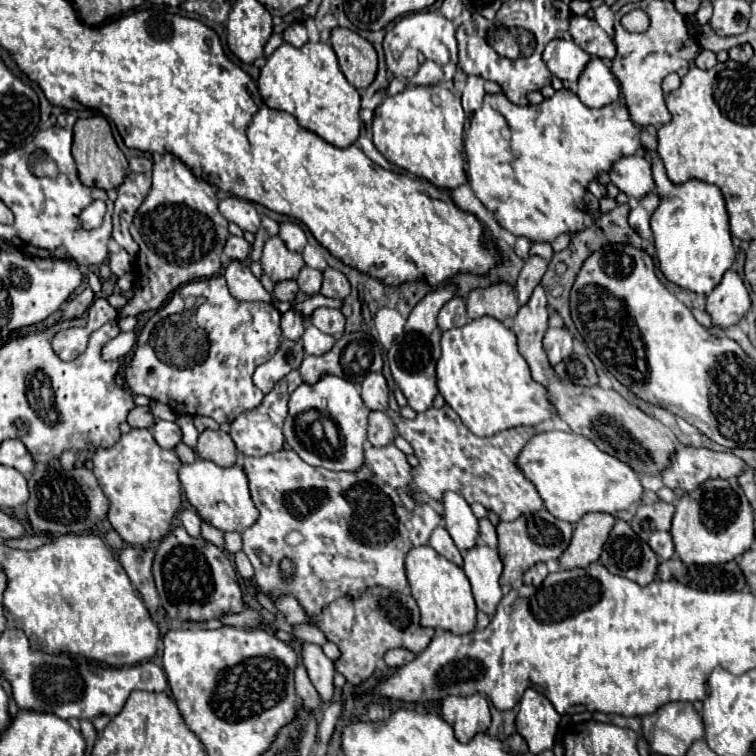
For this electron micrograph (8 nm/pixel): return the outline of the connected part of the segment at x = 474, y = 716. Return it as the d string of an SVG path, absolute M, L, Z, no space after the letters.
M472 694L472 696L448 696L442 702L442 718L454 728L456 740L460 742L470 742L472 736L486 732L490 728L490 710L488 710L488 698L482 694Z

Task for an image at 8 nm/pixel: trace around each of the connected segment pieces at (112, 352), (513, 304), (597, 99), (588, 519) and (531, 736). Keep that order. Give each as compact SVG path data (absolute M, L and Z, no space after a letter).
M121 332L116 338L108 340L102 346L102 358L104 360L120 360L120 358L128 356L134 348L136 336L134 332Z
M498 282L486 288L474 288L466 296L468 318L492 316L496 320L504 320L506 316L516 316L518 302L514 288L506 282Z
M592 58L578 78L576 94L588 108L604 108L618 100L620 88L612 70L600 58Z
M604 512L584 514L582 520L574 526L572 544L558 558L560 570L588 568L592 562L598 562L602 546L614 526L614 518Z
M528 688L518 704L516 714L516 728L526 740L528 750L532 754L550 750L554 746L558 724L560 714L554 710L552 702L544 694Z

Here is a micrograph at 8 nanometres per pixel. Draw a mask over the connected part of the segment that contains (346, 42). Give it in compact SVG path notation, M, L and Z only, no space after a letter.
M334 28L330 34L330 44L338 56L338 64L346 80L354 88L368 88L378 66L374 46L348 28Z

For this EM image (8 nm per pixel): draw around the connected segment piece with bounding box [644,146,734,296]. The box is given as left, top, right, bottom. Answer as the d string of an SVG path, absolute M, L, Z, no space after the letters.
M644 146L644 150L652 164L658 194L662 196L660 206L654 210L650 222L660 270L670 282L678 284L680 288L706 296L716 288L716 284L720 284L724 272L730 270L734 262L734 244L724 194L714 184L702 180L688 180L682 186L672 184L662 168L662 160L658 158L656 150L650 150L648 146Z

